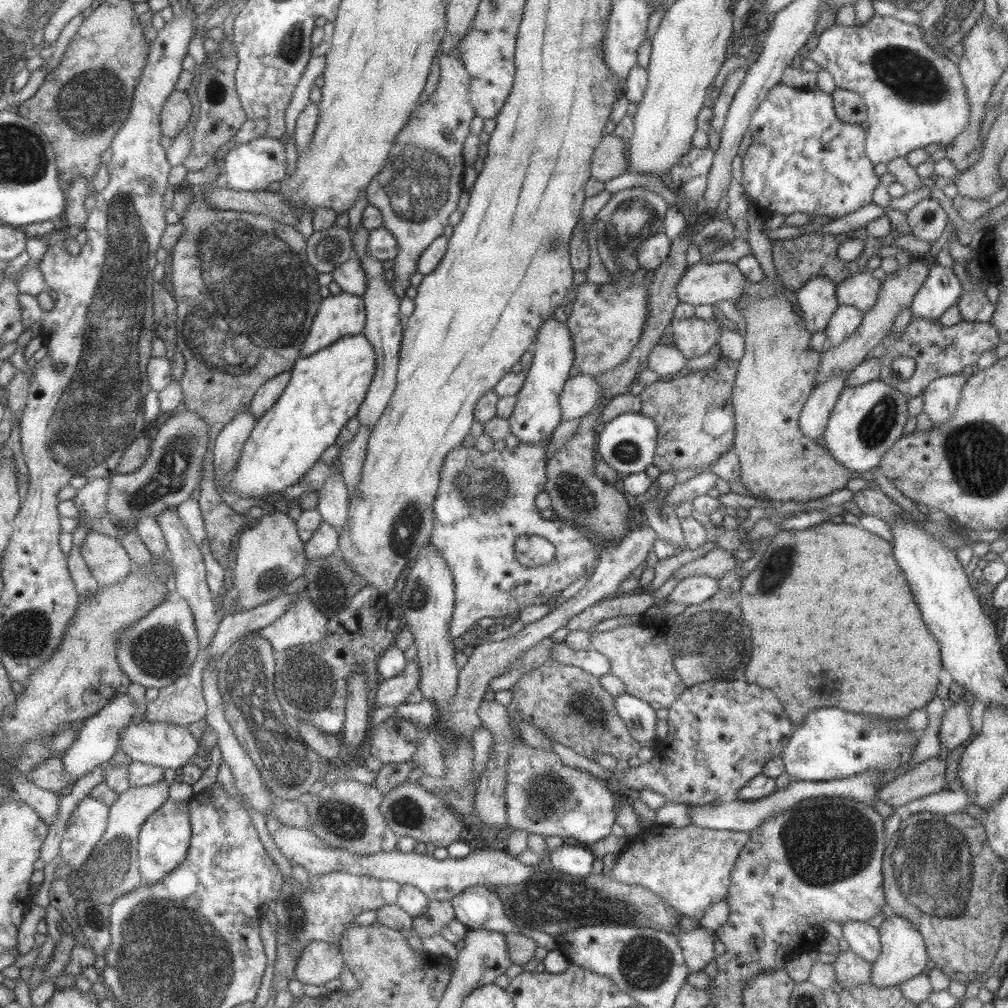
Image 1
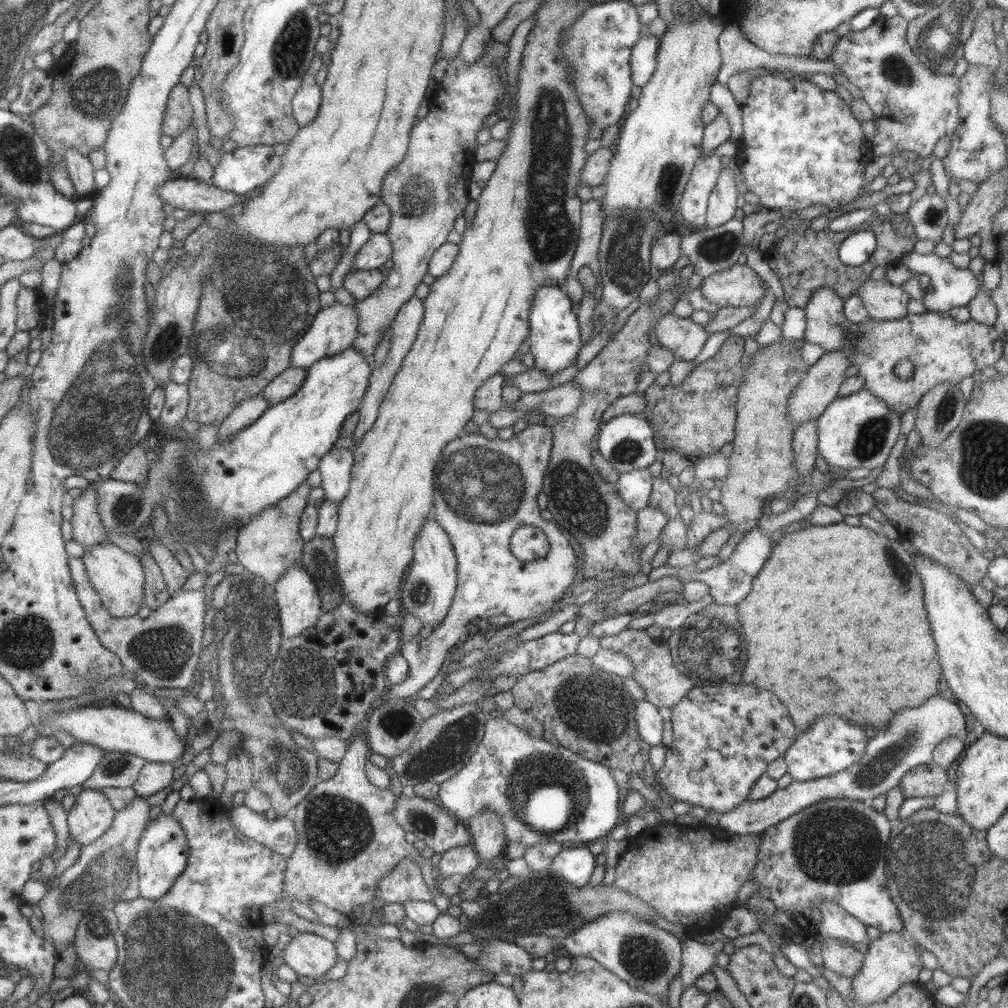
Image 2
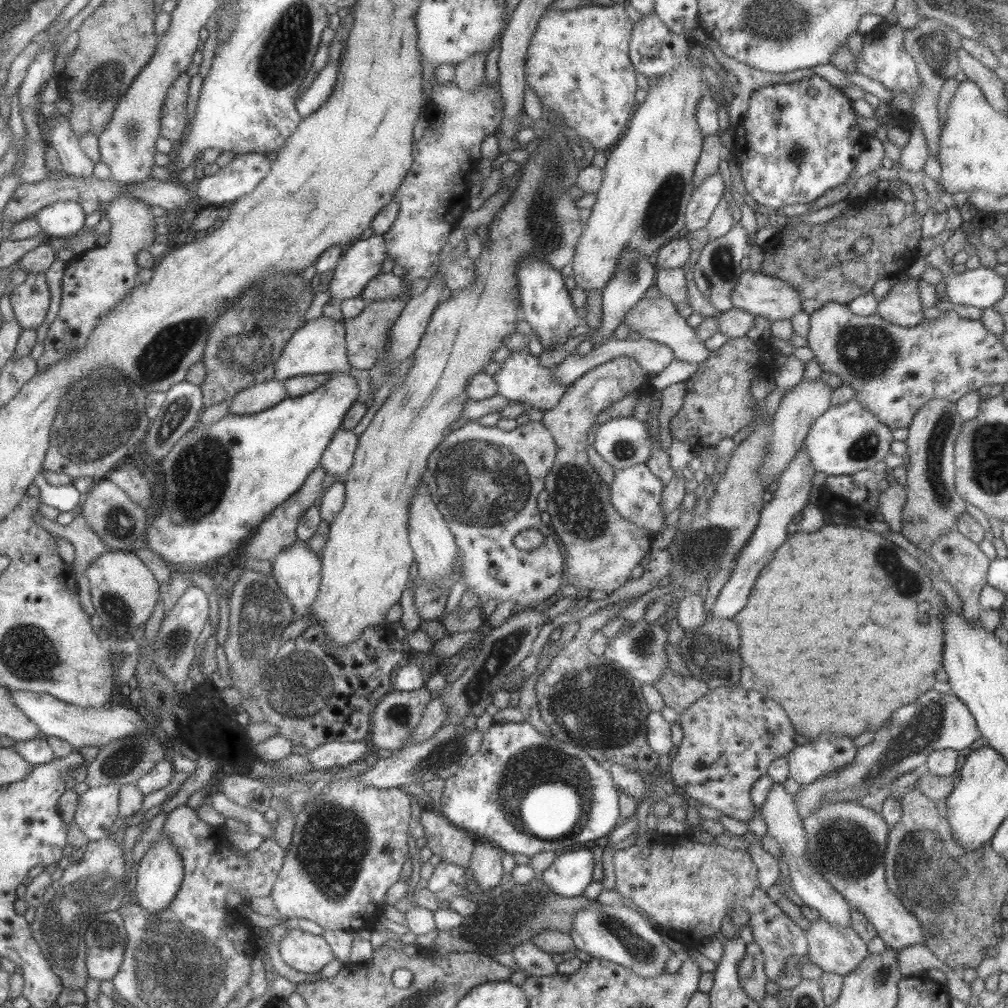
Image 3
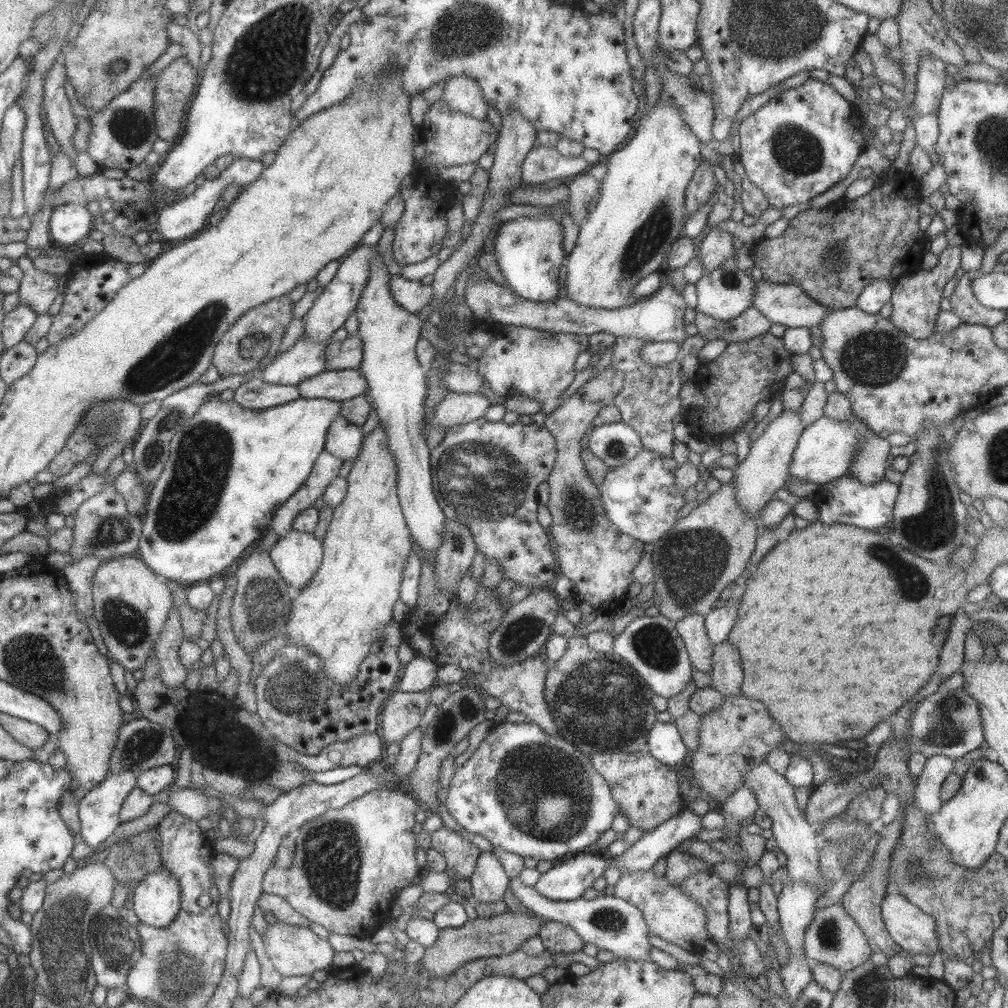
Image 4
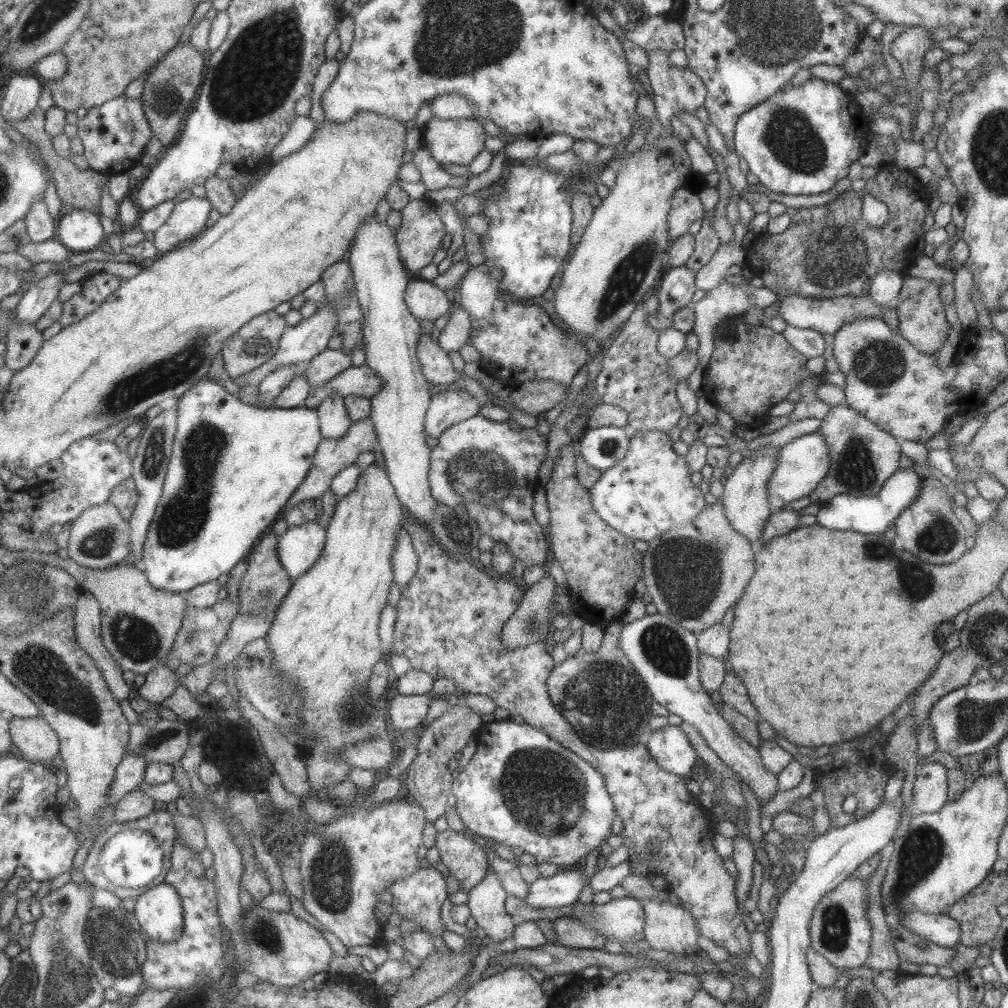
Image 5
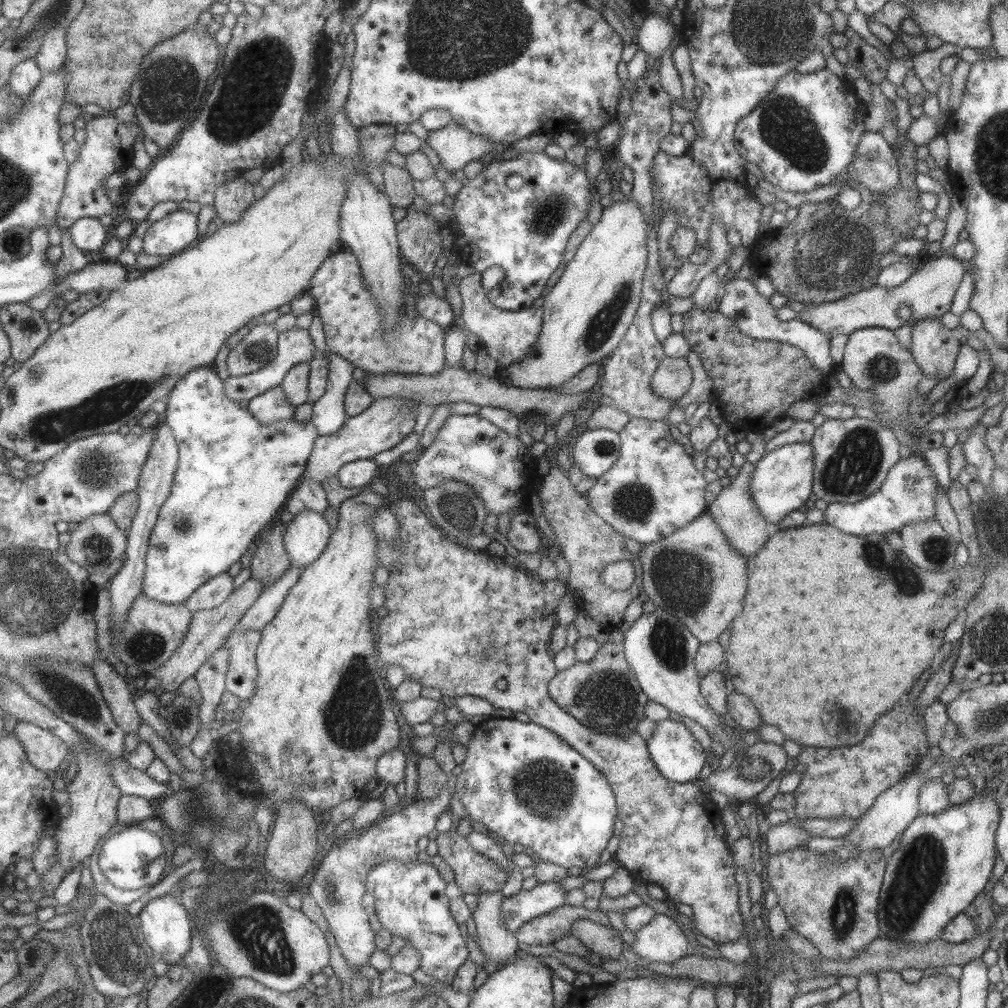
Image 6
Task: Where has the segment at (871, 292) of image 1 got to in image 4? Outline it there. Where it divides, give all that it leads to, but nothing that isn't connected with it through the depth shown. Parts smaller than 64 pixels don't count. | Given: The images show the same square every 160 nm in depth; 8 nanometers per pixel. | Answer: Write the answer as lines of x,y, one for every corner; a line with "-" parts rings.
960,246
942,247
937,258
938,261
933,268
925,271
919,268
911,275
901,275
893,282
890,296
893,309
889,319
895,328
916,339
925,338
935,331
935,318
939,312
939,300
942,298
941,290
960,267

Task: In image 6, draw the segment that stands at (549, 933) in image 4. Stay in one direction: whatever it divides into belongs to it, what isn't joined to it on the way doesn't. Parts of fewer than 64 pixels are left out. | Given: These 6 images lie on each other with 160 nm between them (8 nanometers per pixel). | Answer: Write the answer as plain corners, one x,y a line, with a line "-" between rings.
581,918
570,924
569,934
595,955
610,958
611,961
626,954
626,946
622,943
619,932
615,932
611,926
601,926

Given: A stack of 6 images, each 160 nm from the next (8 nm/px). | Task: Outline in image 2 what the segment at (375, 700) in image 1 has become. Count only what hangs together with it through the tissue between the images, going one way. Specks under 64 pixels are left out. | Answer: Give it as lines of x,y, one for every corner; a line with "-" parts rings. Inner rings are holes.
533,425
531,427
527,426
527,428
521,431
519,434
513,434
513,437
510,440
500,440
499,438
489,440
478,433
462,433
455,437
455,439
451,440
451,442
447,443
447,445
441,450
441,453
439,453
439,459
437,459
437,463
435,463
435,469
433,469
434,478
432,515
434,517
434,521
445,531
445,534
447,534
449,542
453,547
453,552
455,553
457,572
455,594
446,616
437,627
433,628
429,636
418,640
417,635
415,635
413,638
411,638
411,640
401,644
399,653
408,662
407,676
403,680
400,680
397,684
388,685
388,698
395,698
396,696
407,698
407,696
411,696
418,690
421,690
421,688
423,688
423,686
425,686
425,684
427,684
427,682
429,682
437,674
437,671
439,668
441,668
441,664
443,664
445,657
449,655
449,648
454,645
458,645
469,633
468,622
472,618
487,619
489,616
504,614
510,620
510,623
517,622
517,620
527,620
527,618
536,618
552,608
554,603
559,601
563,594
565,594
565,590
571,586
571,582
575,580
575,576
577,576
577,571
580,569
580,566
577,563
577,556
575,555
575,552
577,551
573,550
571,547
571,538
566,532
559,528
559,526
557,526
553,520
546,521
541,518
536,502
536,497
539,492
541,492
543,473
545,473
545,470
547,469
552,448
552,433
550,428
544,425
-
521,526
535,526
539,530
543,531
543,534
546,536
546,539
550,544
550,549
543,558
530,562
521,562
510,553
510,538
512,532

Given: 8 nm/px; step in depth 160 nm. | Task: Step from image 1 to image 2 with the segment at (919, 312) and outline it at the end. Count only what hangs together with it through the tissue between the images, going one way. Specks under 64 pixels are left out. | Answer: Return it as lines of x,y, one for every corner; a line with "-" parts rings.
914,251
904,252
897,260
897,264
905,265
916,274
927,274
931,288
925,288
921,302
926,311
948,312
955,307
966,306
977,291
985,291
981,285
981,277
974,276
968,268
956,268
948,257
939,257
932,252
924,255

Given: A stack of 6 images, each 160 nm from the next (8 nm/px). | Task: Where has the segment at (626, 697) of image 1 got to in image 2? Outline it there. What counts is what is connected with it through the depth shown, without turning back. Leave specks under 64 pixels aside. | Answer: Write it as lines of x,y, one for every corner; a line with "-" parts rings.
645,699
635,701
634,711
634,726
636,734
649,746
662,744
662,718
658,714
658,709
653,707
650,702

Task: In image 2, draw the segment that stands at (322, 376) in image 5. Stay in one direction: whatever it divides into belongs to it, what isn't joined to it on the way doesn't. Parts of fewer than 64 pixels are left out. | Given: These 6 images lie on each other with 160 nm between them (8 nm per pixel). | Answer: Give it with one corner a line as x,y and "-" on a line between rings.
491,38
489,42
487,41
487,54
483,54
483,58
481,57
478,61
468,63
459,56
451,59
444,70
441,82
437,84
435,100
428,107
426,116
412,124
403,158
385,173
381,181
379,200
391,211
390,223
385,234
391,243
392,257
390,259
393,265
389,271
386,271
385,282
379,283
369,296
354,304
358,312
358,327
351,347
359,351
367,360
372,355
375,345
380,341
382,332
393,322
399,307
413,296
415,286
421,282
421,278
427,272
431,253
447,242
447,234
453,230
455,218
465,215
463,208
470,199
467,186
472,165
477,160
478,144
475,141
475,134
480,130
486,116
496,114
496,106
505,94
503,83
494,73
492,64
505,59
505,54
507,54
507,45

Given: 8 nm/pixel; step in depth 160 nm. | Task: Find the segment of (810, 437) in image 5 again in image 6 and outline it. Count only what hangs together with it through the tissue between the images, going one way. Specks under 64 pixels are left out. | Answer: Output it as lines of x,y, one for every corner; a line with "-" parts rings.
810,443
785,444
775,448
764,453
753,466
749,492
768,524
775,525
789,512
804,509
812,492
813,450

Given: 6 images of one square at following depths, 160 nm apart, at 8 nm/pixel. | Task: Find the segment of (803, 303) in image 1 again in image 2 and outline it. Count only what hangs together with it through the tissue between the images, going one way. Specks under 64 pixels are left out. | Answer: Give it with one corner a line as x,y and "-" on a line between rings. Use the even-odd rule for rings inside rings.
819,288
815,292
811,293
810,299
804,304
803,310
806,318
806,327
804,330
803,341
802,342
813,342
813,344
818,344
824,349
825,354
831,351
845,351
848,354
848,359
850,360
850,366
853,365
855,370
857,370
860,377
863,377
864,387
872,392
875,396
878,396
888,407
891,407
894,411
897,411
900,416
909,408
913,408
919,402
920,396
923,396
923,393
926,390
932,389
943,381
951,381
952,383
959,383
962,378
965,376
970,376
975,372
975,370
980,371
983,367
993,365
993,363
1002,356
1002,342
999,340
999,333
992,327
986,324
981,324
975,322
975,320
969,318
963,322
957,322
953,320
948,312
929,312
923,311
920,314
911,314
907,313
905,316
898,318
897,320
875,320
870,317
861,325
849,322
843,314
842,311
843,298
838,294
835,294
830,288
-
898,360
910,360
915,365
914,374
911,378
907,380
899,380
893,373
892,368
895,366
895,363

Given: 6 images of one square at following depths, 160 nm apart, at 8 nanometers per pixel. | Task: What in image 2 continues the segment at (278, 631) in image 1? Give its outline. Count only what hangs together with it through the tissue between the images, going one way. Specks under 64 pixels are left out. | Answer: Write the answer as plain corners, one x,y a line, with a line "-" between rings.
300,562
281,575
273,586
273,595
282,640
311,628
322,613
317,588

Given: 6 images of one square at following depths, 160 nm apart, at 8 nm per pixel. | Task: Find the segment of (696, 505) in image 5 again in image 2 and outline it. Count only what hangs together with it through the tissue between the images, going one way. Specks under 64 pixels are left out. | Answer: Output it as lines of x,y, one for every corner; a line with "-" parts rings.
635,469
620,473
614,488
623,504
636,512
648,508
647,500
651,494
652,481
653,477
647,469

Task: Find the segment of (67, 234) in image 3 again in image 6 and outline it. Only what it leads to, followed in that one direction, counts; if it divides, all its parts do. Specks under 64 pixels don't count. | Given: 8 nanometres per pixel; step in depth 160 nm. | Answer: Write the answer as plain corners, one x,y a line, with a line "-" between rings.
82,216
68,227
71,242
79,249
87,252
101,250
111,231
103,228
99,219

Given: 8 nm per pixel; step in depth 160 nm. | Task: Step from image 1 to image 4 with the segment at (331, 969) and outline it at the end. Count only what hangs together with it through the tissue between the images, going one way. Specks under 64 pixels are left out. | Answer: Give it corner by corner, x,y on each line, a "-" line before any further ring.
278,921
272,926
267,924
266,932
261,935
261,942
265,948
267,960
283,977
310,976
313,972
330,966
333,956
335,956
328,940
319,938
309,928
292,926

